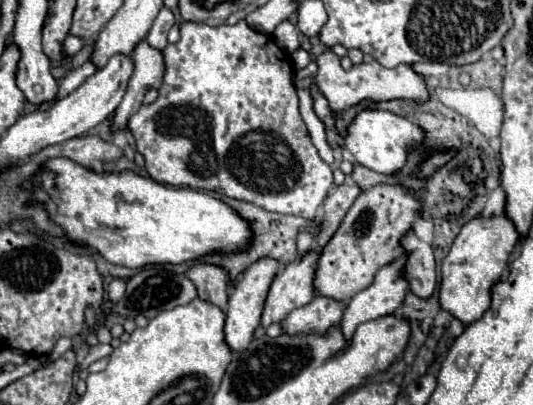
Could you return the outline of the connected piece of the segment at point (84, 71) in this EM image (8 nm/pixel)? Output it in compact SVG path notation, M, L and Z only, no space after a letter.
M86 62L86 64L82 64L80 68L76 68L76 70L72 70L62 82L60 82L60 88L58 88L58 96L52 100L52 102L44 102L44 104L40 104L38 108L40 110L48 110L56 100L60 100L60 98L64 98L64 96L68 96L70 92L74 92L88 76L92 76L96 72L96 66L92 64L92 62Z

